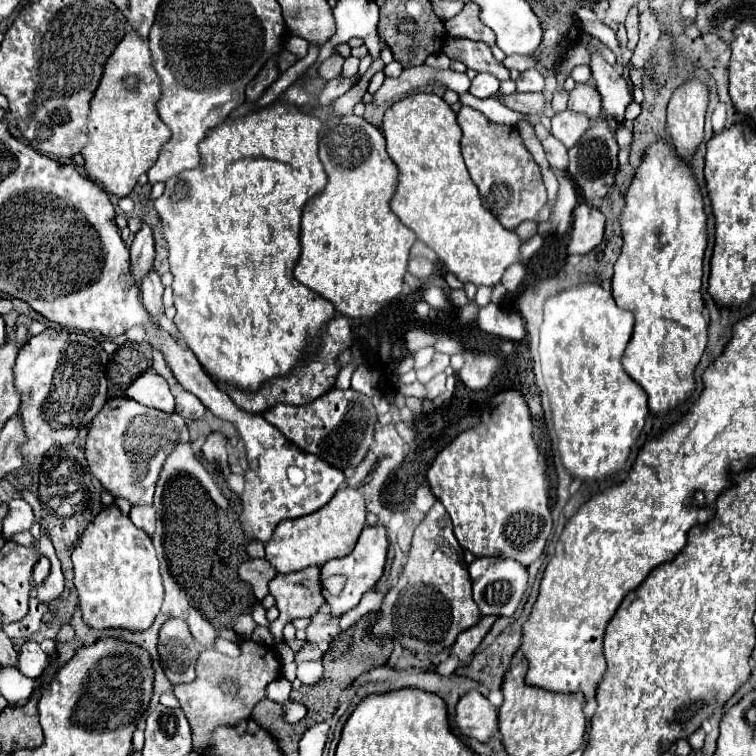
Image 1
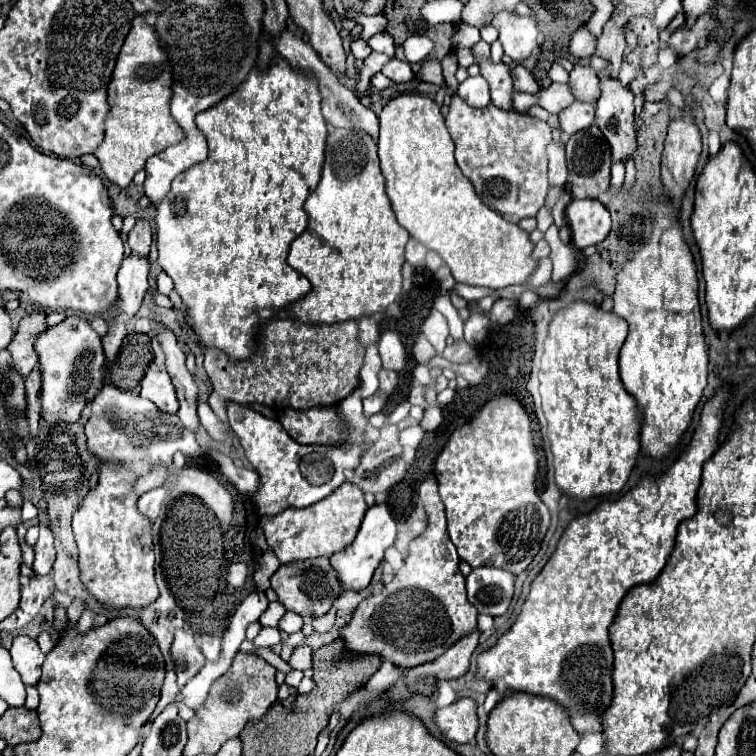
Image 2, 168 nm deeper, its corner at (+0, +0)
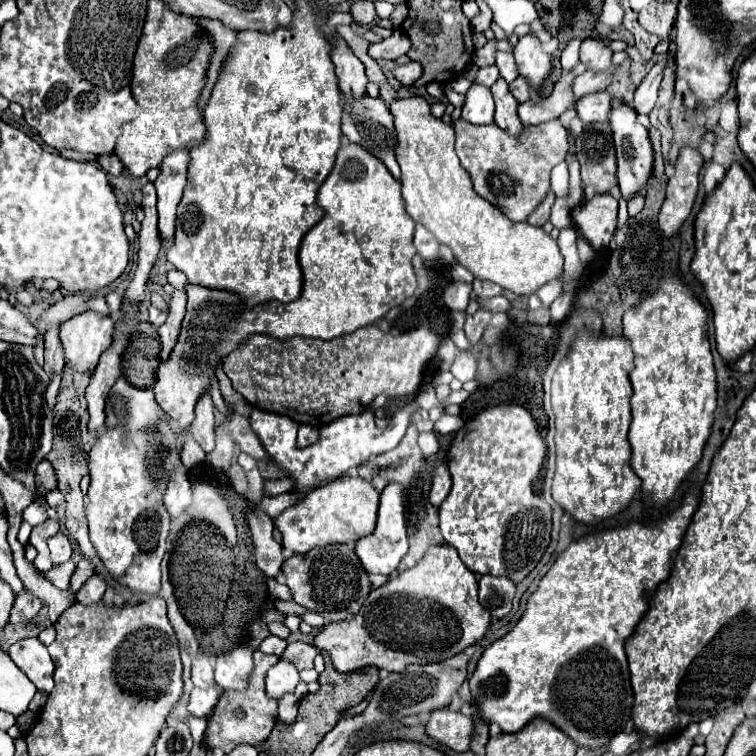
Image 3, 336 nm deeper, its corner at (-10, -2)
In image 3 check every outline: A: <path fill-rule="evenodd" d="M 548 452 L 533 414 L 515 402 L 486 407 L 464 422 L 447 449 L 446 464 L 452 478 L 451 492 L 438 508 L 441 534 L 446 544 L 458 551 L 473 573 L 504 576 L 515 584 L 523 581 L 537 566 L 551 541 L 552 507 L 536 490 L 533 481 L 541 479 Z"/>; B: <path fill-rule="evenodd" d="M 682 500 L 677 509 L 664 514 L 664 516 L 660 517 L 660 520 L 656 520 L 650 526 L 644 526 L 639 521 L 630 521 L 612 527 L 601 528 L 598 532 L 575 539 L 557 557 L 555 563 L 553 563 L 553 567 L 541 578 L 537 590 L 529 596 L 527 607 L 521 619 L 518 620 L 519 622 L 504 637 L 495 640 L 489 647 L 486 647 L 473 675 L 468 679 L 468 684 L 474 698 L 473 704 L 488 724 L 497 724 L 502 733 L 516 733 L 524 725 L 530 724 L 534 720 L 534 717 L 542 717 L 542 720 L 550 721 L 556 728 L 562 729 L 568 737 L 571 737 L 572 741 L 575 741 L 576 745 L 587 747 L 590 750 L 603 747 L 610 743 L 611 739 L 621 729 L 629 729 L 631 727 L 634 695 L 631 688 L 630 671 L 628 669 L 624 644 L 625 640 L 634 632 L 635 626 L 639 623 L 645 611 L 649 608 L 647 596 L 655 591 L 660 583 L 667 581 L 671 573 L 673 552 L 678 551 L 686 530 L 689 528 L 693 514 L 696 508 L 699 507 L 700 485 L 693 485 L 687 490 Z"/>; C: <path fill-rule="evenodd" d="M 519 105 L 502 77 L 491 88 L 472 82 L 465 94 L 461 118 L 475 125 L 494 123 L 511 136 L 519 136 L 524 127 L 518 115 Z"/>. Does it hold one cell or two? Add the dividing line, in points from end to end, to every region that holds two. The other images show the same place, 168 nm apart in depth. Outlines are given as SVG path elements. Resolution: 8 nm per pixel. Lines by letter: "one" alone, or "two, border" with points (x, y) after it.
A: one
B: one
C: two, border (490, 88), (494, 101), (494, 122)

